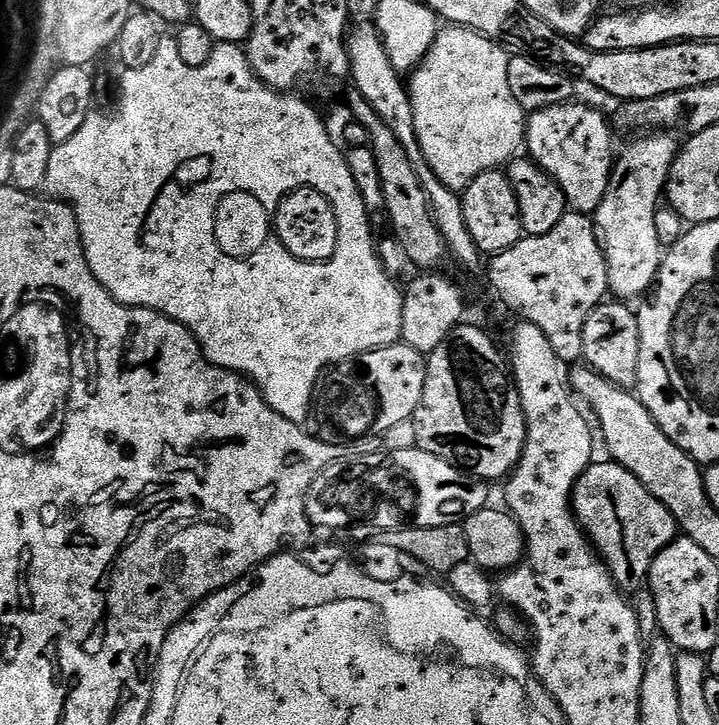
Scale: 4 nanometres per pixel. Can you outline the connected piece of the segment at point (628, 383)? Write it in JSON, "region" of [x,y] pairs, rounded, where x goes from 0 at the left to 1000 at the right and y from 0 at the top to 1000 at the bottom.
{"region":[[[841,417],[830,422],[809,450],[811,501],[861,535],[883,537],[887,521],[890,481],[890,437],[872,418]]]}

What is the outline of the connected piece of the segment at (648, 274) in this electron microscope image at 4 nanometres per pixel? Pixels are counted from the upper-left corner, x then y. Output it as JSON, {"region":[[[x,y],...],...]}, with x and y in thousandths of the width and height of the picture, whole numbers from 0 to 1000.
{"region":[[[928,181],[886,188],[890,189],[868,211],[864,208],[853,225],[841,272],[826,294],[846,363],[846,401],[868,417],[879,417],[883,408],[894,410],[911,393],[918,375],[921,338],[915,334],[910,301],[912,288],[919,286],[921,266],[928,261],[929,241],[943,208],[943,193],[940,199],[935,189],[939,186]]]}

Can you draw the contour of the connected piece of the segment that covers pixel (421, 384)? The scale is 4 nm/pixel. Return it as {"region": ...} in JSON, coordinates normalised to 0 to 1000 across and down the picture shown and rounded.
{"region":[[[561,472],[535,480],[522,480],[494,492],[492,519],[506,519],[512,530],[529,535],[529,552],[534,552],[534,568],[529,568],[529,599],[540,599],[544,590],[574,578],[587,554],[587,538],[592,538],[591,487],[576,483]]]}

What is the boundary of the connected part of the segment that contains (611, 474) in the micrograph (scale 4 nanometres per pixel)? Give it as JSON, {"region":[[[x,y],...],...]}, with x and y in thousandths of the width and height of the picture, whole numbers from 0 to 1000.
{"region":[[[855,637],[844,639],[819,640],[804,659],[796,679],[796,706],[864,817],[883,819],[897,810],[910,770],[940,743],[943,730],[932,703],[876,648]]]}

